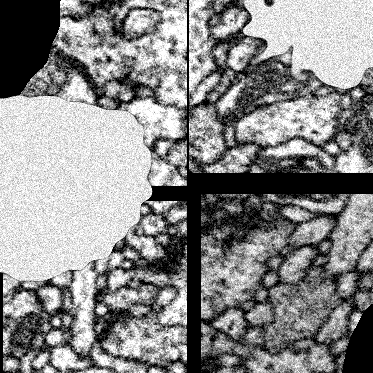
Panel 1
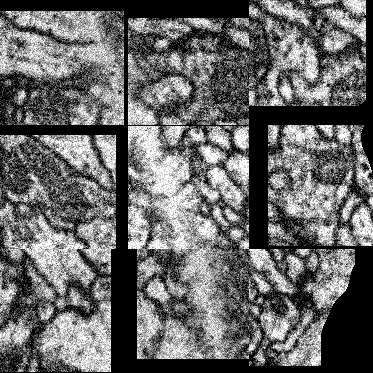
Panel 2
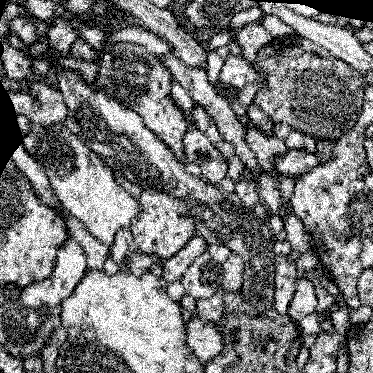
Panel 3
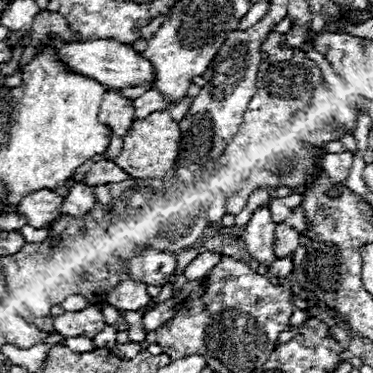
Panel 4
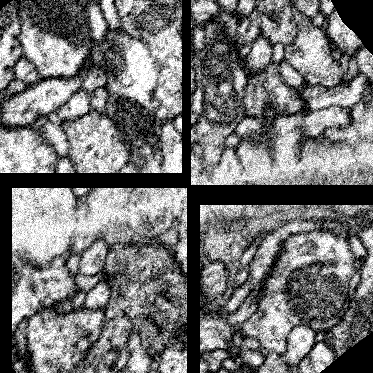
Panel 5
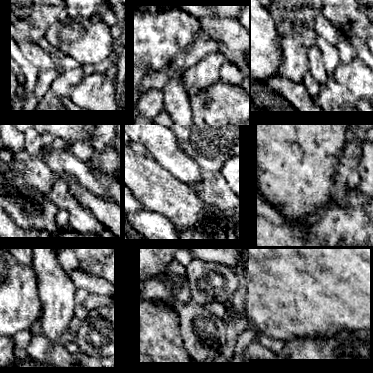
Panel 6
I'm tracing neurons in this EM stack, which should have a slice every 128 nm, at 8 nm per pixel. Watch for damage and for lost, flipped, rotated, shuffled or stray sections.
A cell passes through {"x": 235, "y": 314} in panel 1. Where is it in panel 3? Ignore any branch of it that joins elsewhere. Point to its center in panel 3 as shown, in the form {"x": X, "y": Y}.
{"x": 297, "y": 163}

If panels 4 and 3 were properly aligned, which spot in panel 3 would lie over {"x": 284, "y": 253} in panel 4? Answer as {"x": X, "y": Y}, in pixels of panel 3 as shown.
{"x": 301, "y": 141}

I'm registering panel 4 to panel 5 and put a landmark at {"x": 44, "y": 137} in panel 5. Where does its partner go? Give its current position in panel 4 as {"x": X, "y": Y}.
{"x": 120, "y": 99}

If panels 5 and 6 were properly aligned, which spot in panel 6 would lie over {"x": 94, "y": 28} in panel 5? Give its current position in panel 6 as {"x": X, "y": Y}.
{"x": 34, "y": 262}

